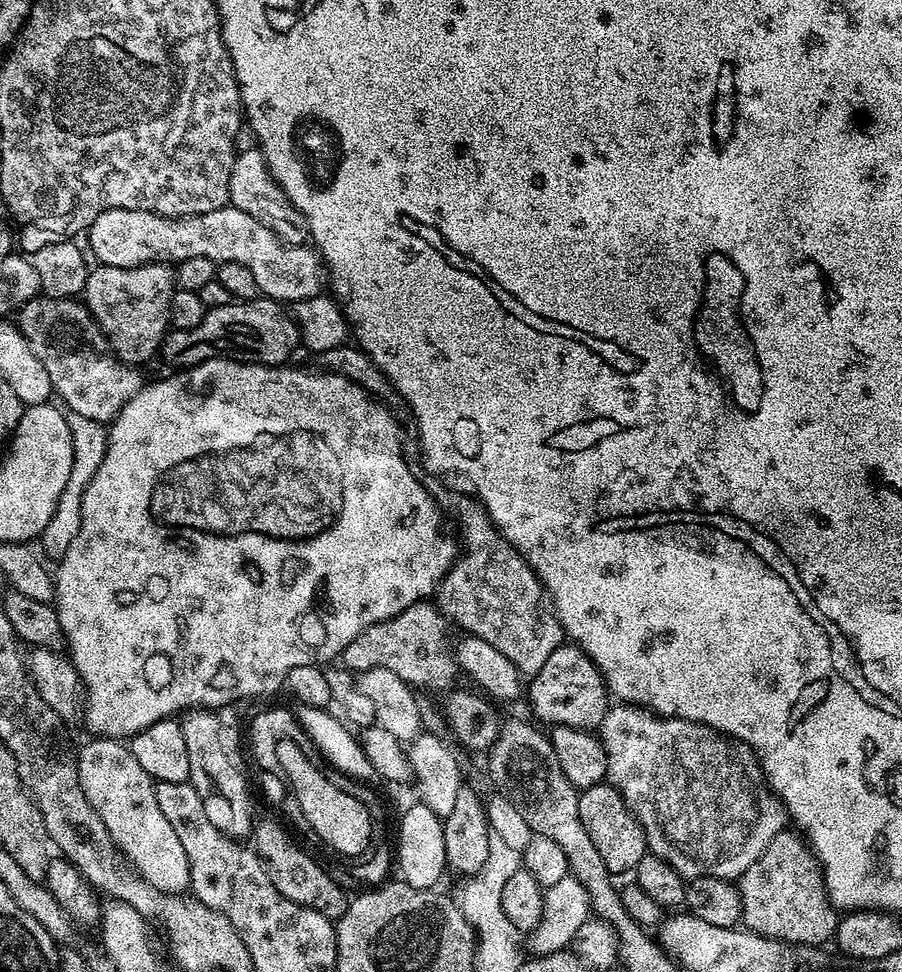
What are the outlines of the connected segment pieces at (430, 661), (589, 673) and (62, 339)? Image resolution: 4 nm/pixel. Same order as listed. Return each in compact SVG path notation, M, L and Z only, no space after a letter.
M433 603L412 604L389 620L362 630L358 638L344 648L343 667L356 674L374 667L385 667L398 674L408 685L429 684L432 688L451 689L452 679L458 675L458 667L450 644L448 648L448 632L444 627L446 621Z
M560 643L554 654L546 658L546 666L531 677L529 684L532 685L529 688L527 685L526 698L528 694L528 704L541 725L596 730L610 707L610 693L602 674L579 644Z
M37 298L31 301L30 309L36 315L36 336L34 347L38 358L46 366L46 374L50 374L52 391L57 397L68 403L68 412L82 414L82 418L90 418L94 422L107 425L116 419L116 415L130 402L130 398L142 387L140 380L141 369L129 366L117 360L110 354L108 339L104 331L96 324L96 320L88 312L87 307L79 299L53 300L51 298Z

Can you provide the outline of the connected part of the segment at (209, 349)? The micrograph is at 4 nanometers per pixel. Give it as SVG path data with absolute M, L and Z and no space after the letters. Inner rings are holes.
M257 298L243 302L233 302L226 306L209 308L204 313L202 322L198 326L190 326L190 330L172 330L164 337L160 343L159 355L164 356L164 360L176 370L192 368L195 364L201 364L207 360L239 360L241 364L265 364L267 368L284 366L289 363L288 355L295 350L296 344L301 343L300 330L296 326L296 321L291 315L284 313L283 303L269 300L267 298Z

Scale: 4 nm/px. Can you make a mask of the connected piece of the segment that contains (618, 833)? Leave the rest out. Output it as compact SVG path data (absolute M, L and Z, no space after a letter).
M601 782L581 791L578 795L578 818L582 818L582 826L586 826L590 842L594 842L598 855L602 857L602 862L606 862L606 870L610 873L631 873L648 852L642 826L636 815L628 809L619 788L614 784Z

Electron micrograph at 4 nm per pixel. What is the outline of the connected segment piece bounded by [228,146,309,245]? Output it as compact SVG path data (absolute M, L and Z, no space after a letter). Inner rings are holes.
M251 146L243 152L237 151L236 161L228 183L228 204L242 210L242 214L250 214L250 218L258 218L266 230L274 233L285 244L304 244L309 239L308 226L301 218L298 209L292 205L290 198L278 186L278 182L268 172L266 158L259 147Z

